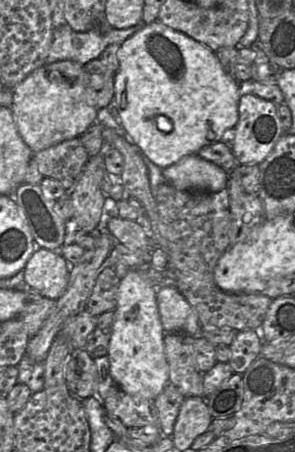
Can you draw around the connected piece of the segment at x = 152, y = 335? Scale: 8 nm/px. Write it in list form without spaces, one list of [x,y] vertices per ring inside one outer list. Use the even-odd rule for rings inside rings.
[[[131,268],[120,280],[115,320],[108,348],[110,374],[115,384],[130,395],[154,398],[169,383],[169,365],[157,304],[157,289]]]

